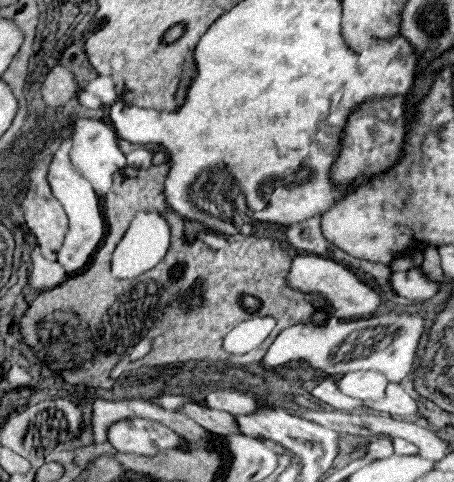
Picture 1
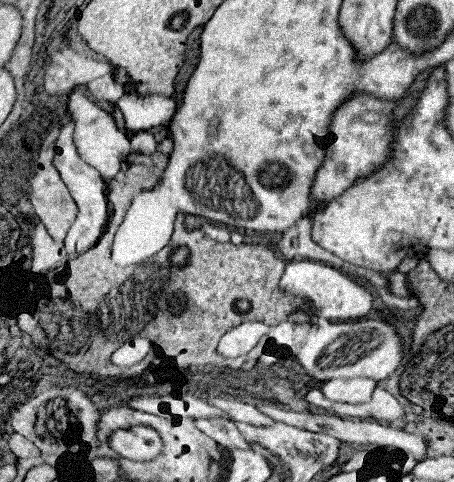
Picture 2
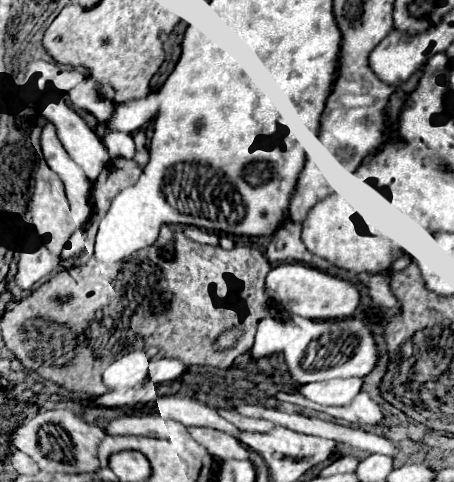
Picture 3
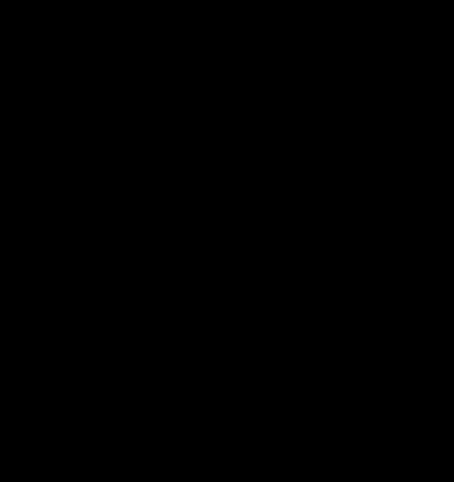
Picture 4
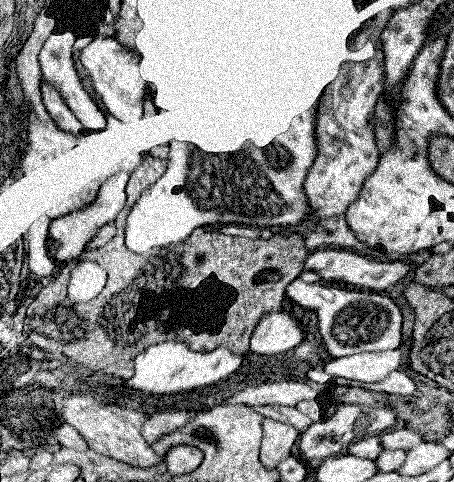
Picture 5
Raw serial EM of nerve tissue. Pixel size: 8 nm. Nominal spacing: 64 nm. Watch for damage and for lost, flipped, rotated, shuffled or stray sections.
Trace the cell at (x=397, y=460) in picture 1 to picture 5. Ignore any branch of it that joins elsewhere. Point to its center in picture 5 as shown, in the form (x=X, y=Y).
(x=342, y=472)

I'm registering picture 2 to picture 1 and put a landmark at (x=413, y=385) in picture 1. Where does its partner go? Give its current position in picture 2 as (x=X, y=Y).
(x=405, y=390)

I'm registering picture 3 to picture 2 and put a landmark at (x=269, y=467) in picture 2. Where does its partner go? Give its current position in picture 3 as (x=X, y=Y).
(x=256, y=468)

